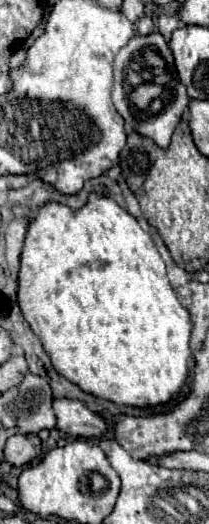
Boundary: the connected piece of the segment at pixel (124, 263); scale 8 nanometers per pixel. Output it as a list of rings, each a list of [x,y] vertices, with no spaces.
[[[89,193],[81,209],[49,201],[29,223],[21,251],[17,301],[31,331],[41,339],[53,367],[85,393],[117,405],[149,407],[167,403],[185,385],[193,367],[189,311],[175,297],[165,263],[137,219],[111,197]]]

